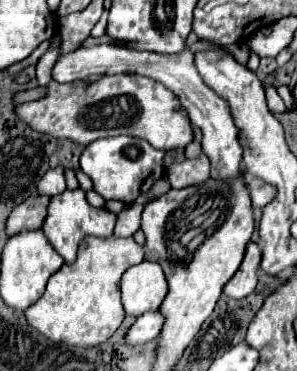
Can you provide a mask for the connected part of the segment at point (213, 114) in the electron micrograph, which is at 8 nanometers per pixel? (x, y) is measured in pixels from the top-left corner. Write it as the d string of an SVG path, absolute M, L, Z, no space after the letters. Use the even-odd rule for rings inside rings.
M99 44L99 46L63 54L53 66L53 80L75 82L75 80L85 80L93 74L121 74L121 72L153 78L177 94L177 98L181 100L181 106L189 112L191 122L199 126L203 132L203 152L211 160L211 178L235 180L241 174L241 144L237 140L237 128L233 124L233 118L229 116L229 106L213 90L209 90L207 84L199 78L193 64L191 50L169 56L169 54L157 54L157 52L135 52L129 48L111 46L111 44Z

